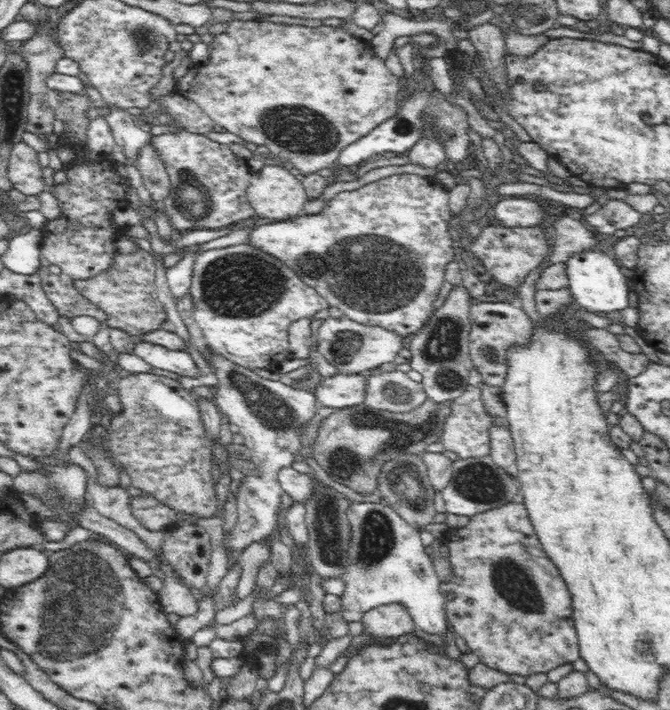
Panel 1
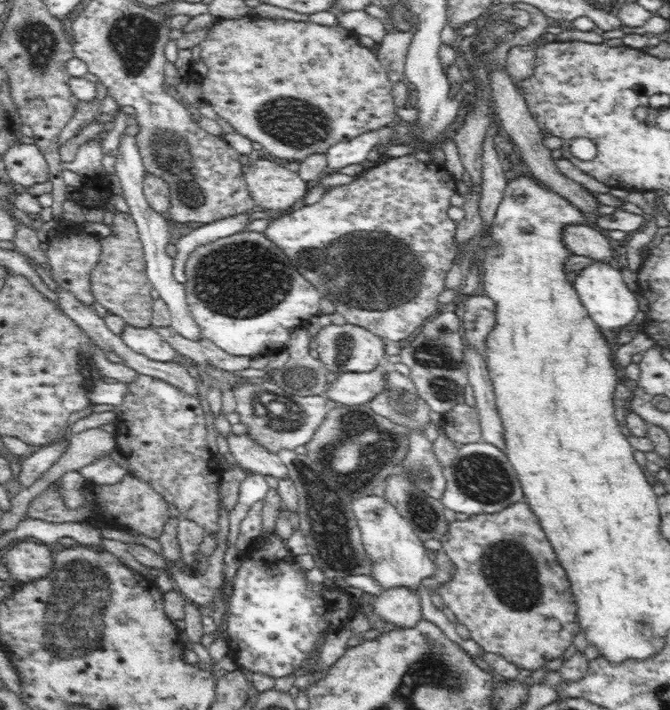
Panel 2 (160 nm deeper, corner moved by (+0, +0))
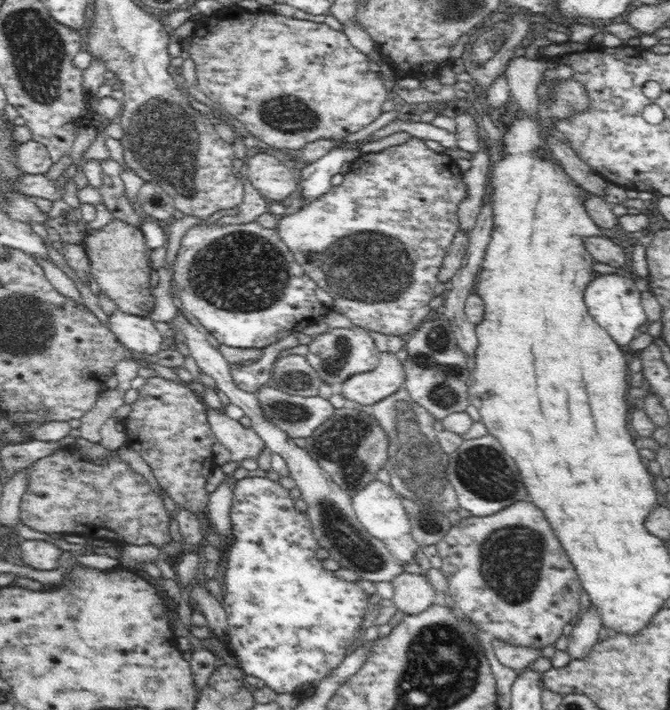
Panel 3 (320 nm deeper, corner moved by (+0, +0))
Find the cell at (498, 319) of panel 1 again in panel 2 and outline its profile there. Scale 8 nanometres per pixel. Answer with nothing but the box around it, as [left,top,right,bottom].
[463,294,496,360]

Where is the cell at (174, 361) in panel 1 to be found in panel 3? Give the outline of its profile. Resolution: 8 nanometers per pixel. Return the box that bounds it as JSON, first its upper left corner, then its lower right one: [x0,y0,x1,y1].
[108,309,163,354]

